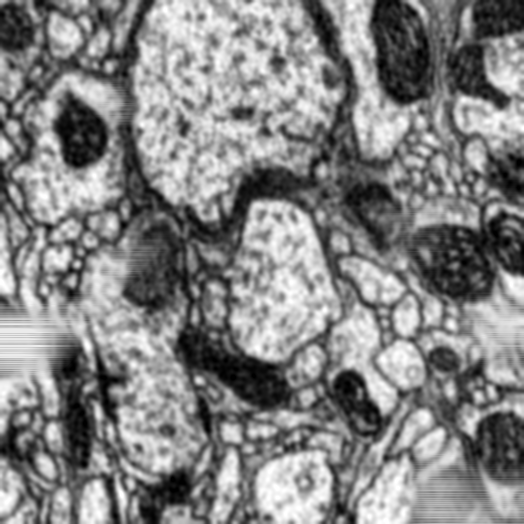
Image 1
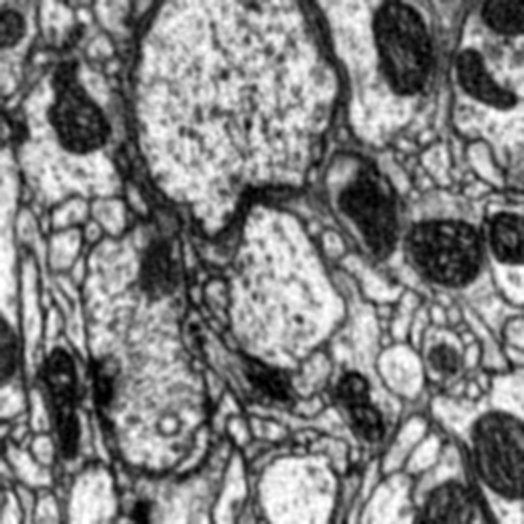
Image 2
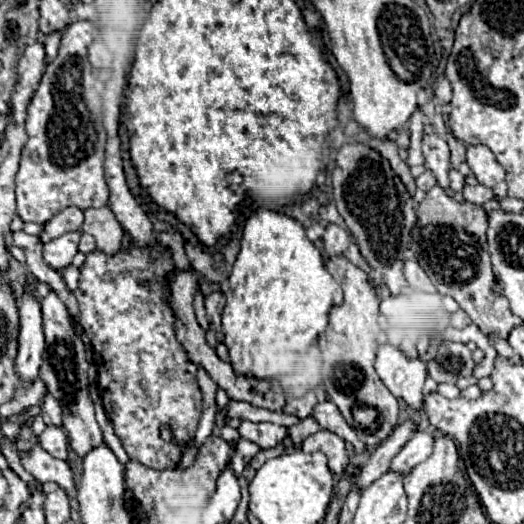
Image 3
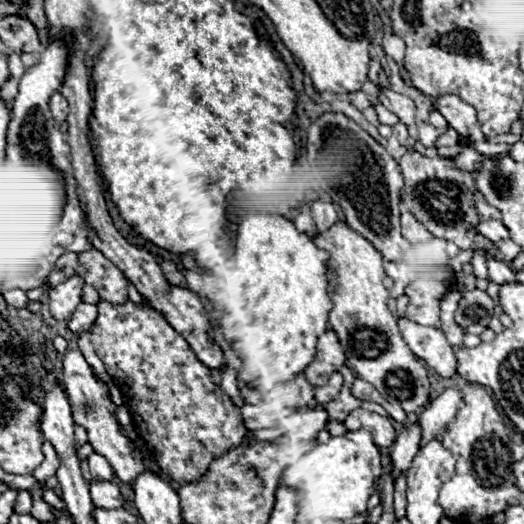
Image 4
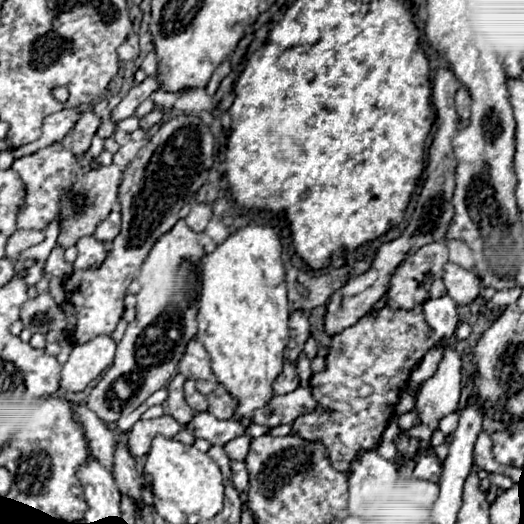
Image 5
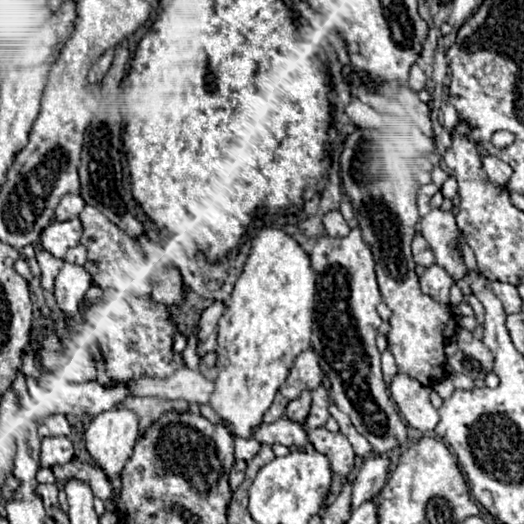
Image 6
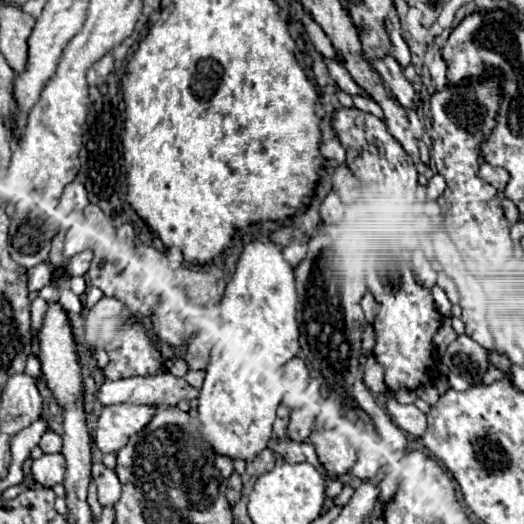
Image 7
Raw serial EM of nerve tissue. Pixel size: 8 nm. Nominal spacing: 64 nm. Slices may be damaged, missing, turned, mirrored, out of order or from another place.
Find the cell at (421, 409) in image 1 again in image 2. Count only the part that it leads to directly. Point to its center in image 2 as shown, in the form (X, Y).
(416, 428)

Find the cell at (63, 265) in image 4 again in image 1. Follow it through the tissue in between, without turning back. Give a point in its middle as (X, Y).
(69, 233)

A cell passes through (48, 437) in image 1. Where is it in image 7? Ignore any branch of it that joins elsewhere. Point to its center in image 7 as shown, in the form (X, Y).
(50, 468)

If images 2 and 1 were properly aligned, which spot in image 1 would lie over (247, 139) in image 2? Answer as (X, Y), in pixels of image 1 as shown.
(246, 137)

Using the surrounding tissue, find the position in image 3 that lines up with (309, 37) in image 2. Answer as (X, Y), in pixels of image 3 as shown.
(310, 37)

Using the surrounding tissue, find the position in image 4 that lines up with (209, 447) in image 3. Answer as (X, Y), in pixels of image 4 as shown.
(257, 460)

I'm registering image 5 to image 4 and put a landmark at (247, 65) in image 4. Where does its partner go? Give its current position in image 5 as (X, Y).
(272, 70)

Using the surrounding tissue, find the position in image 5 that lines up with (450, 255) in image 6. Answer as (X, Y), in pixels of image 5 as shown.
(82, 218)

